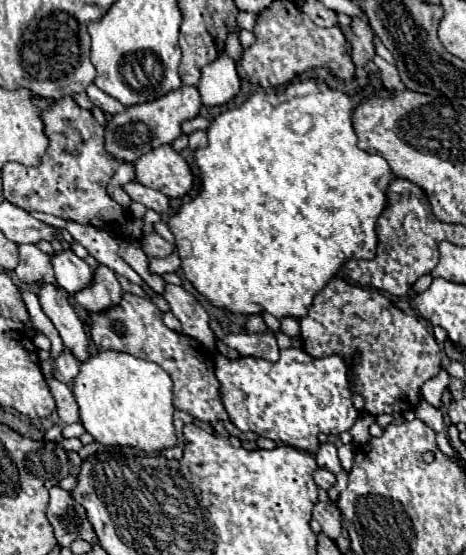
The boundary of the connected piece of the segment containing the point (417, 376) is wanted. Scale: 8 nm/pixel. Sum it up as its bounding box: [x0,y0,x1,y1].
[300,278,442,416]

